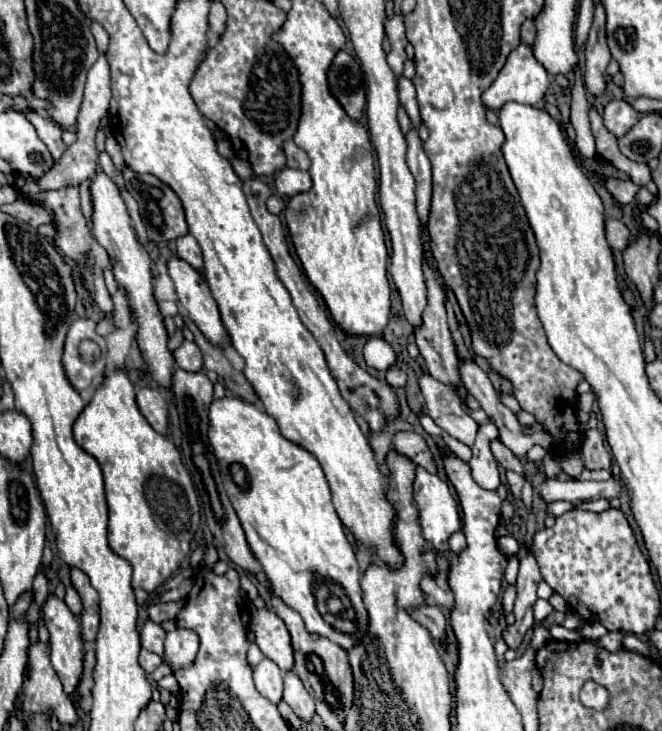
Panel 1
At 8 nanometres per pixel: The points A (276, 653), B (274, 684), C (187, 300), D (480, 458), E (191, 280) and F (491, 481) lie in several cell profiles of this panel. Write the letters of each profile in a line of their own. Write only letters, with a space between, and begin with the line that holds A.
A
B
C E
D F

